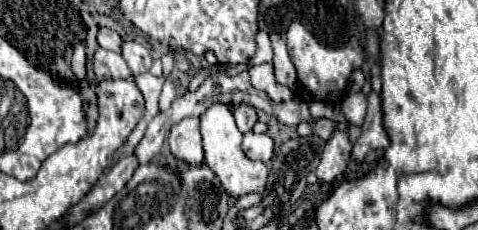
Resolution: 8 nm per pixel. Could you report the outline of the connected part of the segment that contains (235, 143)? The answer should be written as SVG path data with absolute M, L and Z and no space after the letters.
M211 103L199 119L201 119L201 137L203 137L203 149L205 149L205 163L219 177L225 191L231 197L241 197L241 195L247 195L247 193L253 193L253 191L263 191L265 183L267 183L269 169L263 161L251 161L241 151L243 133L237 129L231 109L225 103Z

